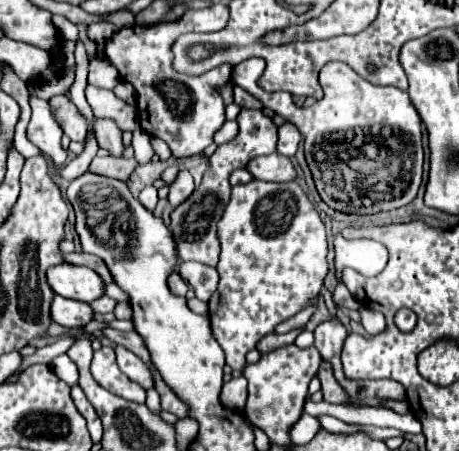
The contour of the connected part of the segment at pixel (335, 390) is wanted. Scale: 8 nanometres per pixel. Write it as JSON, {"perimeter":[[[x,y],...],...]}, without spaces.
{"perimeter":[[[322,361],[322,363],[320,363],[320,369],[318,369],[318,373],[316,373],[316,377],[320,379],[320,385],[322,385],[324,401],[326,401],[326,403],[340,403],[340,405],[344,405],[344,403],[356,403],[356,401],[352,401],[352,399],[346,395],[346,391],[342,391],[342,387],[338,385],[338,381],[334,379],[334,375],[332,375],[330,371],[332,371],[330,363]]]}

